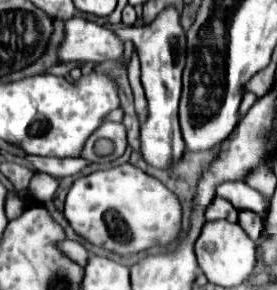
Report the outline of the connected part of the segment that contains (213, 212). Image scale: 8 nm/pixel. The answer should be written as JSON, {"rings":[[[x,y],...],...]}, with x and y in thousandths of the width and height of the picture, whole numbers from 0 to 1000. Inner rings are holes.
{"rings":[[[769,676],[755,717],[747,717],[747,759],[776,766],[776,759],[819,759],[819,766],[856,766],[863,731],[856,717],[841,717],[841,703],[827,703],[812,683],[798,676]]]}

